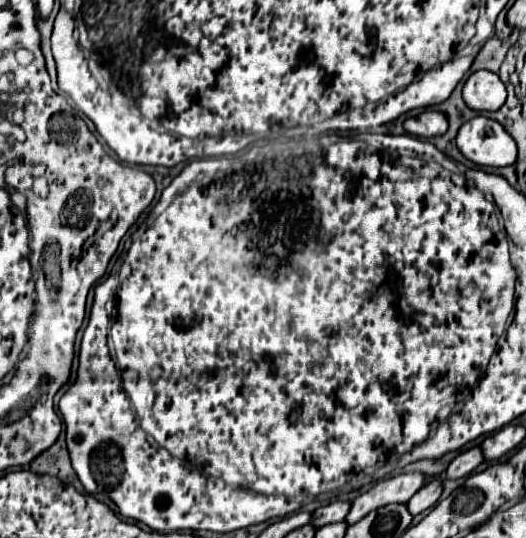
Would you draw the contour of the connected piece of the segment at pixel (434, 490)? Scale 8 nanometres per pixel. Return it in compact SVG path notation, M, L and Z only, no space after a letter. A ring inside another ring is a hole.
M432 481L428 485L424 485L416 495L412 495L412 499L406 503L410 515L418 515L426 509L430 509L438 499L440 499L440 493L442 493L442 485L438 481Z

